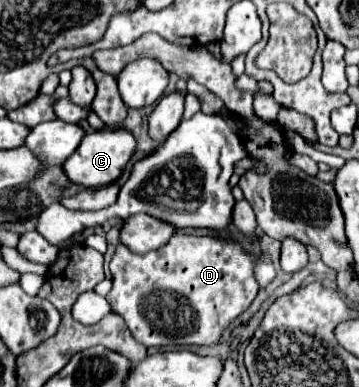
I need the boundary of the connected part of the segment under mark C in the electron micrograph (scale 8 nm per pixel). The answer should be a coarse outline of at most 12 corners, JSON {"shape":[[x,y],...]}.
{"shape":[[126,129],[86,135],[64,161],[82,187],[116,181],[136,141]]}

